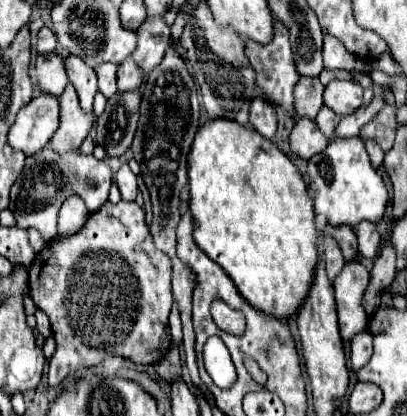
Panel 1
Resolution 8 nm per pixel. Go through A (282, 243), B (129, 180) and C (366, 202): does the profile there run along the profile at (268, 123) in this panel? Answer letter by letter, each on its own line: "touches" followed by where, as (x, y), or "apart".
A: touches (259, 133)
B: apart
C: apart

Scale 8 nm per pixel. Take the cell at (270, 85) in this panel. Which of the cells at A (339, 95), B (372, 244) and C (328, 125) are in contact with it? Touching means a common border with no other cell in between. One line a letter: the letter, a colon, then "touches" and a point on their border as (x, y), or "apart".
A: apart
B: apart
C: apart

